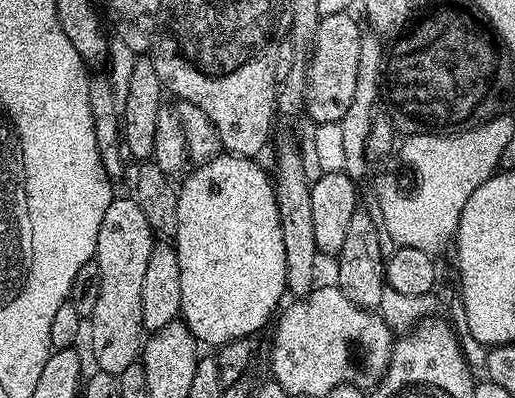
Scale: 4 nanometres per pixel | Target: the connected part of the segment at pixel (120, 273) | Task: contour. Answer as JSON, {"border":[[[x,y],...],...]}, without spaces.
{"border":[[[119,195],[108,210],[104,210],[94,251],[94,260],[98,264],[98,294],[93,297],[95,309],[88,319],[88,332],[144,332],[143,327],[138,325],[138,303],[141,302],[144,270],[148,267],[149,256],[155,245],[156,233],[150,229],[148,218],[144,218],[144,210],[140,210],[138,203],[129,195]]]}

